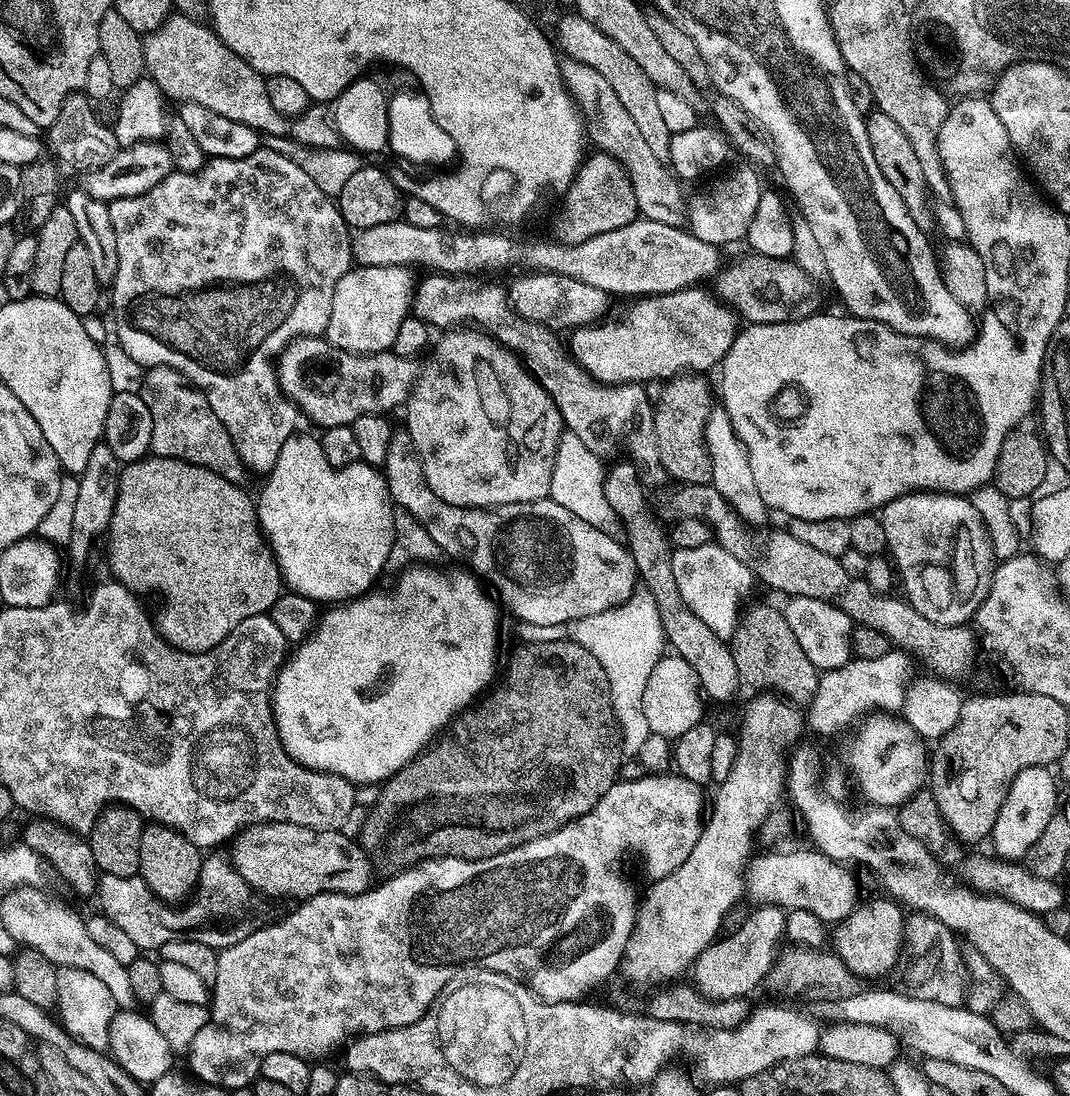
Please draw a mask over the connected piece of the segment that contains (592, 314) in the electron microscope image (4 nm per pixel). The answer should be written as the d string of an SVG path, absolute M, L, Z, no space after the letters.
M533 271L533 276L520 276L510 287L510 299L513 308L528 320L545 324L553 330L560 328L576 328L592 326L603 321L604 300L606 293L596 286L574 277L566 277L560 273Z

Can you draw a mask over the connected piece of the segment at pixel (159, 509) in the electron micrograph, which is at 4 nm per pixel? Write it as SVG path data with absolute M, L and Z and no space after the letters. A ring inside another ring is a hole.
M149 454L120 469L113 516L106 531L108 564L116 575L113 576L115 583L126 585L137 597L160 596L160 613L155 613L154 623L166 643L172 645L176 641L176 608L180 608L182 614L194 614L194 622L188 624L188 636L192 636L194 642L188 642L188 646L180 644L176 648L180 652L209 652L228 637L238 622L271 613L282 591L280 567L260 531L253 497L248 497L244 490L206 466L178 458ZM172 592L192 594L176 602Z

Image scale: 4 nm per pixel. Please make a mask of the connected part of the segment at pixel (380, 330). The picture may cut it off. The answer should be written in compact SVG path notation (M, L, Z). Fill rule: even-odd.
M402 265L353 266L334 286L334 302L330 302L330 322L326 339L335 348L353 354L371 354L386 352L391 349L394 338L398 335L398 326L410 315L412 298L418 285L417 277L412 277L413 269Z

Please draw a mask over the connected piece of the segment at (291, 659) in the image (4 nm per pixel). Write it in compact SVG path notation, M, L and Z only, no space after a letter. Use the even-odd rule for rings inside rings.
M428 566L405 567L408 569L397 578L396 585L389 592L372 590L357 599L345 600L329 607L332 609L325 616L323 613L312 631L295 645L296 653L294 648L291 655L285 659L280 671L276 673L272 686L272 713L276 719L278 738L286 754L290 754L294 762L315 772L329 772L341 776L354 786L373 786L372 784L376 783L379 785L425 751L447 729L453 719L493 683L496 651L500 648L500 612L496 609L497 601L492 601L484 593L485 585L471 571L432 573L424 567Z

